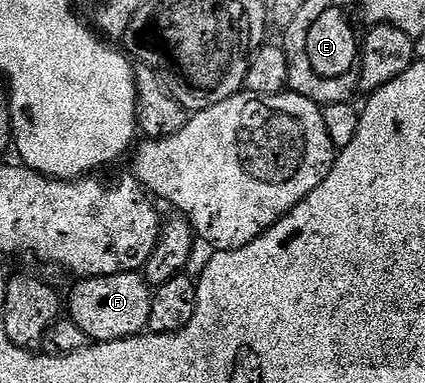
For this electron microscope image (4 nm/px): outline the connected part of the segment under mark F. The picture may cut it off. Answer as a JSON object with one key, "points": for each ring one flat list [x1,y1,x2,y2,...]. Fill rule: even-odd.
{"points":[[140,272,90,277,78,280,76,284,69,293,69,301,67,297,67,317,90,342,126,341,148,330,153,298,150,286,146,285]]}

